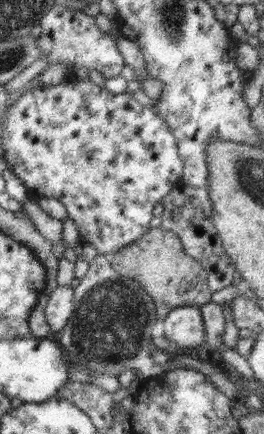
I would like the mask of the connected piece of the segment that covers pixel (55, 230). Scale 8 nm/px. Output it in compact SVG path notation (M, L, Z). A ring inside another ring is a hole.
M32 196L25 201L22 211L32 220L35 228L52 243L52 249L58 261L64 258L64 250L70 246L62 246L63 221L50 217L38 204L36 197Z

